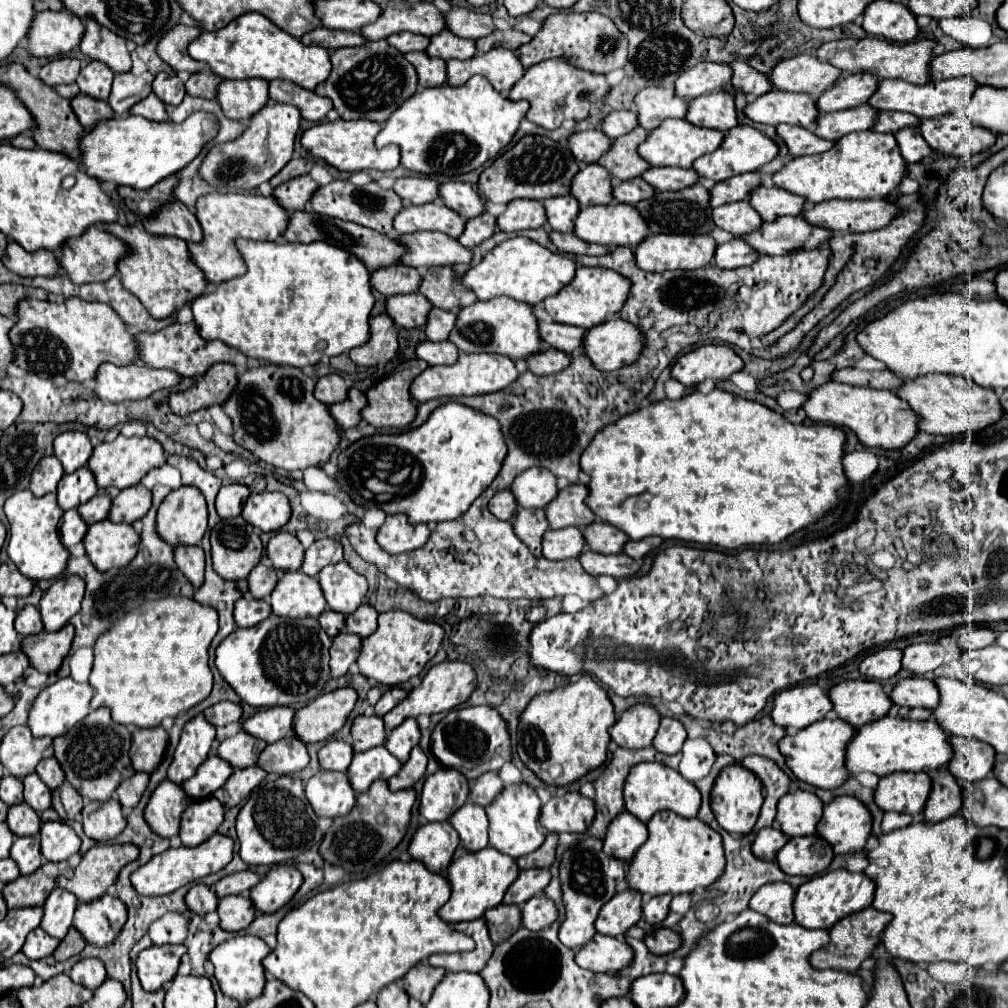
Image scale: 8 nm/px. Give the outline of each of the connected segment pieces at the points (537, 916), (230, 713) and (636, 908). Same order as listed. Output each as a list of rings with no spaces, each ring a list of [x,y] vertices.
[[[542,894],[524,902],[524,906],[520,906],[520,912],[522,912],[522,926],[528,930],[542,930],[558,918],[554,902]]]
[[[218,702],[204,710],[204,718],[214,726],[226,726],[230,722],[240,722],[242,706],[236,702]]]
[[[624,890],[614,894],[614,898],[610,902],[606,902],[596,918],[596,930],[600,934],[608,934],[608,936],[624,936],[628,928],[632,928],[642,916],[642,894],[636,890]]]

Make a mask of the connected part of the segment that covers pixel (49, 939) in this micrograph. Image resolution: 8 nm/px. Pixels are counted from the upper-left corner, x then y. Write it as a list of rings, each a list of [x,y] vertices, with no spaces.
[[[36,928],[36,930],[32,930],[32,934],[28,934],[22,952],[24,952],[30,960],[40,960],[40,958],[52,956],[52,952],[56,950],[58,942],[60,942],[60,940],[56,940],[54,936],[48,936],[42,928]]]

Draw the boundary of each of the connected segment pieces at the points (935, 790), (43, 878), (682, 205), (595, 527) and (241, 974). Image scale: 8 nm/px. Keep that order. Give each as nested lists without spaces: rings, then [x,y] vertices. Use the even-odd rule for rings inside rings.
[[[940,768],[932,778],[932,790],[924,808],[926,822],[940,822],[958,814],[962,808],[962,792],[958,780],[946,768]]]
[[[46,862],[34,874],[18,876],[2,890],[8,906],[42,906],[56,886],[56,876],[72,876],[68,862]]]
[[[702,184],[678,192],[658,192],[654,198],[638,202],[638,212],[650,226],[650,234],[710,234],[714,230],[710,194]]]
[[[596,520],[592,526],[586,526],[584,538],[588,542],[588,548],[600,554],[620,554],[624,550],[624,544],[628,542],[628,536],[622,530],[616,530],[612,528],[612,524],[602,520]]]
[[[234,936],[230,940],[226,940],[222,946],[216,946],[208,960],[214,964],[214,976],[218,980],[218,986],[222,990],[222,994],[238,1000],[240,1004],[258,998],[264,990],[264,966],[262,966],[262,958],[266,958],[270,954],[270,948],[256,936]]]

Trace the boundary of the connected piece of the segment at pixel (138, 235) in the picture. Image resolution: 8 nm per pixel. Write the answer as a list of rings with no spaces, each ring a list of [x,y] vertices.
[[[118,222],[112,226],[104,226],[104,230],[108,230],[110,234],[118,234],[118,238],[130,246],[130,254],[120,260],[118,272],[122,276],[124,288],[140,298],[152,318],[170,318],[172,314],[182,310],[182,306],[190,304],[194,298],[206,292],[208,280],[204,272],[192,262],[186,242],[180,242],[178,238],[150,238],[144,228],[128,224],[122,226]]]

